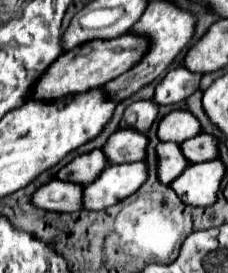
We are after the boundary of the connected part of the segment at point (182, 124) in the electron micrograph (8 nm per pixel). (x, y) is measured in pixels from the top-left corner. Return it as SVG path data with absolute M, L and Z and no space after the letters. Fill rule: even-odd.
M184 109L170 111L164 115L158 123L158 139L160 141L172 141L172 143L184 143L186 139L192 139L200 133L198 119Z

